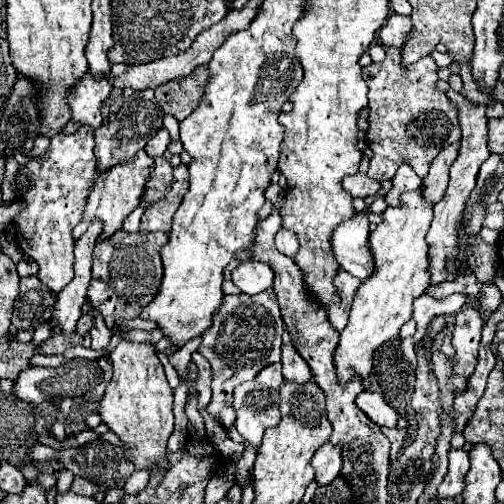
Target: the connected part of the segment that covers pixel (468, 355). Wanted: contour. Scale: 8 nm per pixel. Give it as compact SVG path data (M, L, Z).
M465 306L455 314L455 332L453 332L455 366L453 370L459 376L471 376L477 366L481 328L483 328L483 318L477 308Z

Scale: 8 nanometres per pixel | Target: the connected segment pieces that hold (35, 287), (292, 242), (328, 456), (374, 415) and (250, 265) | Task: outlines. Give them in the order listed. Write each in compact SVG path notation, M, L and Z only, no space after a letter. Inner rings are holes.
M37 276L21 278L19 294L13 304L11 324L19 332L23 332L23 330L31 332L33 324L43 318L43 312L49 304L53 304L53 296L51 296L49 288Z
M281 228L281 230L277 232L277 236L275 236L275 246L277 246L277 250L279 250L281 254L293 258L293 254L297 254L299 242L297 242L297 238L295 238L295 234L293 234L291 230L283 230L283 228Z
M329 442L323 444L315 452L315 456L311 460L311 466L315 468L317 486L331 484L341 472L341 450L337 450L337 446L329 446Z
M361 392L357 396L355 404L377 426L387 426L387 428L395 428L397 426L397 412L379 394L375 394L375 392Z
M247 260L233 270L235 286L245 294L259 294L273 286L273 270L257 260Z

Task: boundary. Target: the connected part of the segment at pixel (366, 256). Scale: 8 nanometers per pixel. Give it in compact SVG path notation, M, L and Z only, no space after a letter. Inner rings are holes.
M355 214L353 218L335 226L331 234L333 254L343 270L365 280L373 272L373 256L369 254L369 220L365 214Z

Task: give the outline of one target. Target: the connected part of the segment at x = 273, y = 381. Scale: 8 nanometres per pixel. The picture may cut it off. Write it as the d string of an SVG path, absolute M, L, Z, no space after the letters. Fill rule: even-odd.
M269 364L265 370L261 370L261 374L257 374L255 378L257 382L273 388L273 390L279 390L279 386L283 384L283 374L281 374L281 364Z

